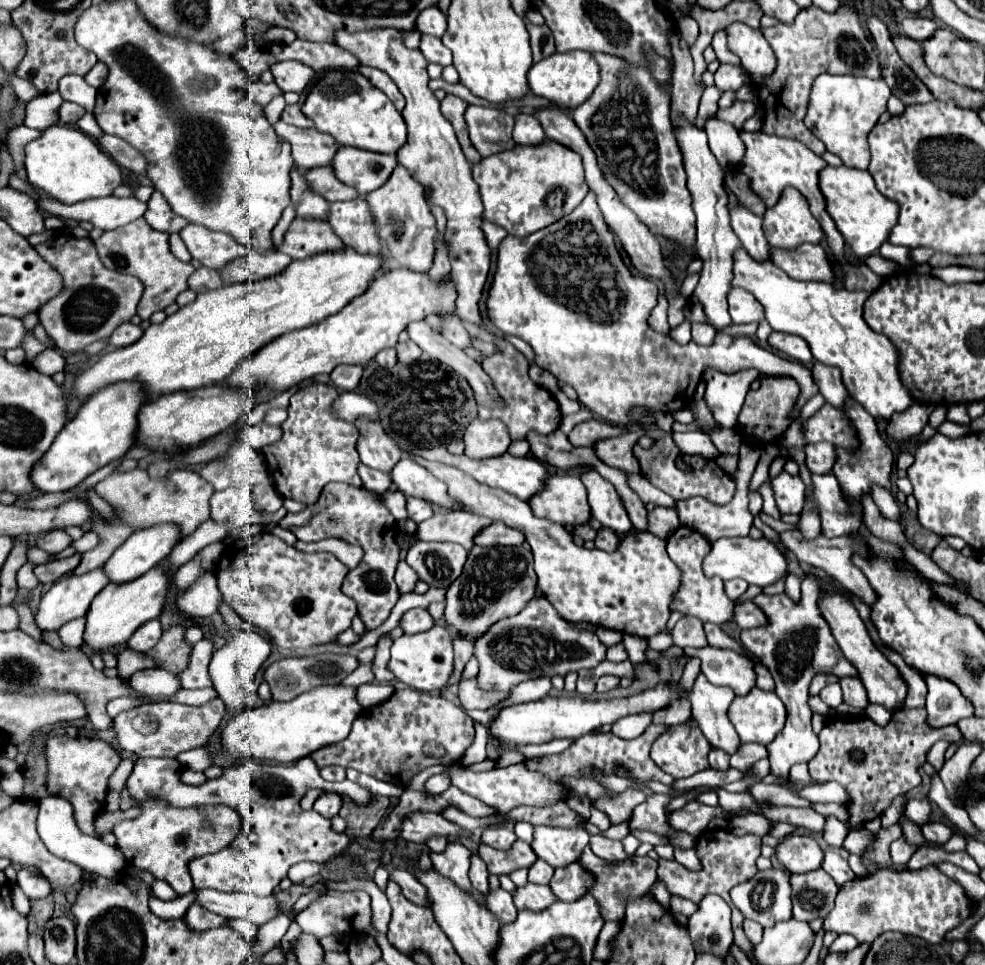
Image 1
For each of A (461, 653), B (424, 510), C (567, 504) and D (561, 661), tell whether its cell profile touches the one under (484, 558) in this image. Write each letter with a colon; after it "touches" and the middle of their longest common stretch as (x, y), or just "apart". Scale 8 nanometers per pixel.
A: touches (465, 638)
B: apart
C: apart
D: touches (502, 619)

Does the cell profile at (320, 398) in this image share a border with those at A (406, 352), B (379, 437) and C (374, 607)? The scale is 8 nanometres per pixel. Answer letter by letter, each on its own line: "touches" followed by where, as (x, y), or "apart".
A: apart
B: touches (356, 441)
C: touches (329, 483)

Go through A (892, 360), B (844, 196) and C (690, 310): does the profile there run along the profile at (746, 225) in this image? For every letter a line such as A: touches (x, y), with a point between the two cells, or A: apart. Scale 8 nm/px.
A: touches (753, 256)
B: apart
C: apart

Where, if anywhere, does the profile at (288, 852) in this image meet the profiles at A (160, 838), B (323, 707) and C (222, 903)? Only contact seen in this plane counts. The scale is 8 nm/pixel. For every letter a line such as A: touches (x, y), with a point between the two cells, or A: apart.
A: touches (201, 807)
B: touches (275, 762)
C: touches (235, 891)

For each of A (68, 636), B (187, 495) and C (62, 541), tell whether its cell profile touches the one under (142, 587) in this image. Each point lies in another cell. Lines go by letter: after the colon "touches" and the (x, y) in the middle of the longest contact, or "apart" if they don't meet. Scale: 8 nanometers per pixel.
A: touches (84, 630)
B: apart
C: apart

